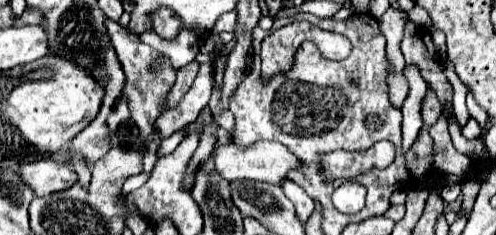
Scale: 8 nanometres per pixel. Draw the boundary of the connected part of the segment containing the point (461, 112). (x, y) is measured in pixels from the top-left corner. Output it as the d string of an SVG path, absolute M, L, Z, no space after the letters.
M450 60L444 62L444 74L450 78L450 82L454 86L454 114L456 114L458 126L464 128L468 124L468 120L470 120L470 114L468 114L468 108L466 108L466 92L468 92L468 88L462 84L458 74L454 72L454 66L452 66Z

